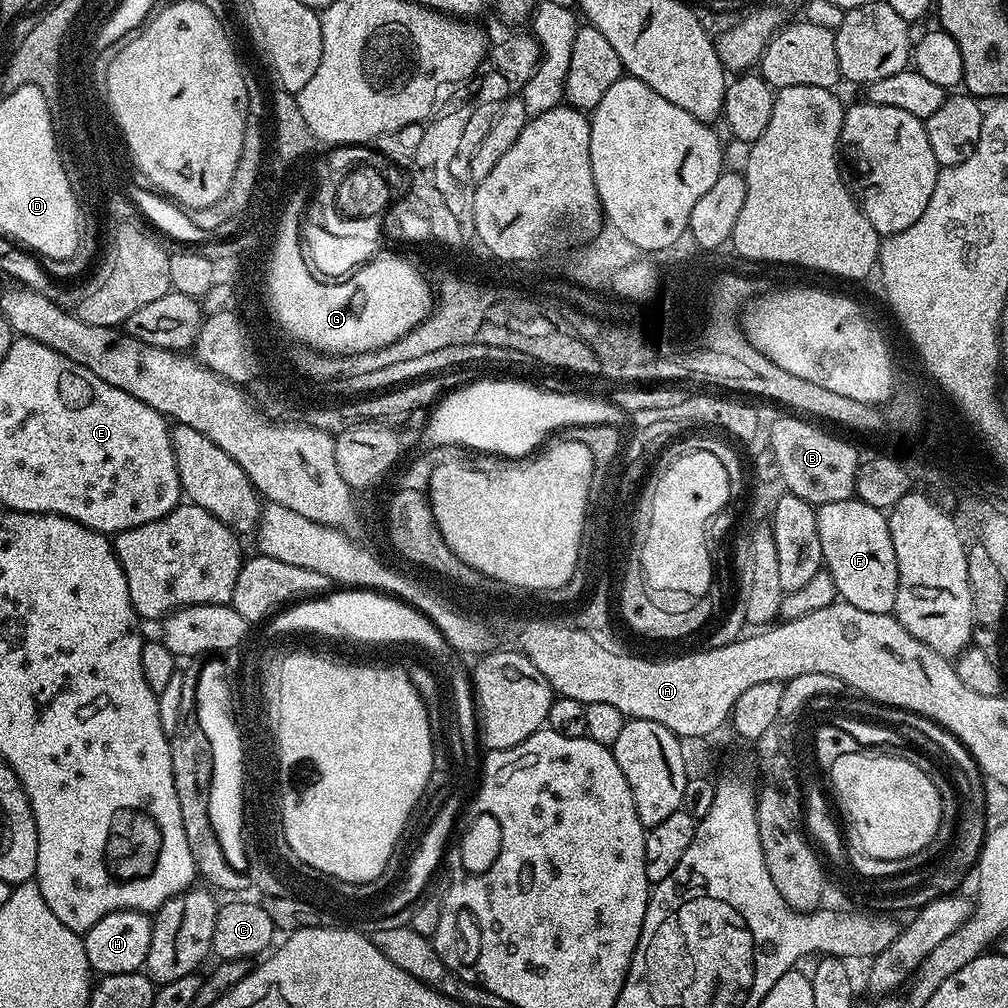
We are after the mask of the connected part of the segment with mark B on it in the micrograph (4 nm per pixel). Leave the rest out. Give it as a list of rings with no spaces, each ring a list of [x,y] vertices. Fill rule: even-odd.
[[[796,414],[788,415],[792,416],[780,416],[769,426],[766,440],[767,447],[772,448],[778,458],[780,480],[788,487],[785,489],[813,506],[853,499],[856,494],[856,470],[862,463],[862,456],[846,441],[815,428],[820,427],[815,423]]]

